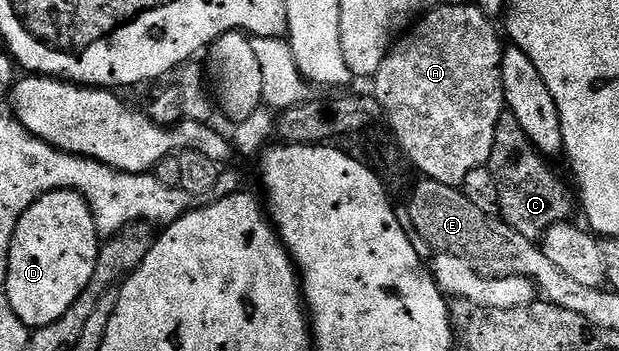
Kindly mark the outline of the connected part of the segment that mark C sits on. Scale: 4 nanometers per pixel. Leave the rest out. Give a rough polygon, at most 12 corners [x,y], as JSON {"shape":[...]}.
{"shape":[[513,113],[493,134],[499,216],[538,241],[577,196]]}

